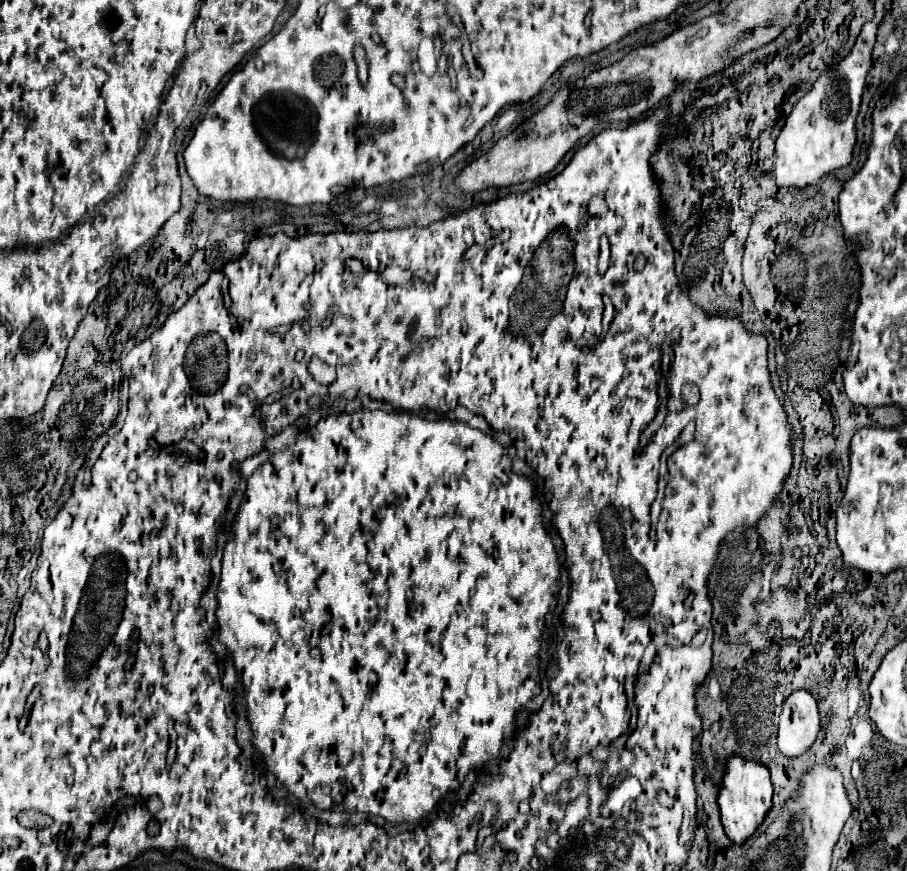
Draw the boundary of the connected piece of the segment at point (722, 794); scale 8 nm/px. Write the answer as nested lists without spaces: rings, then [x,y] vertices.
[[[730,756],[722,772],[722,782],[718,790],[718,806],[722,812],[722,824],[728,838],[736,844],[744,844],[744,840],[756,832],[766,812],[772,808],[772,782],[770,782],[768,766],[758,760]]]

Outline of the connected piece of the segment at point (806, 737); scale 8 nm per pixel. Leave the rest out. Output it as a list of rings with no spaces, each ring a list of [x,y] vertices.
[[[794,690],[784,702],[778,722],[778,748],[794,758],[804,754],[820,732],[818,700],[808,690]]]

